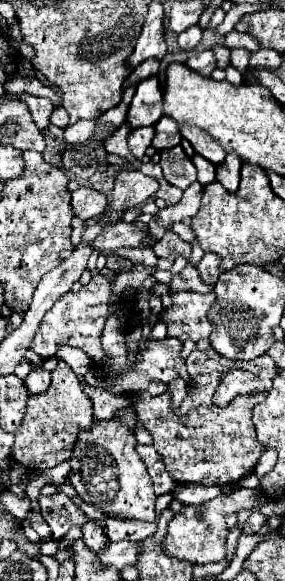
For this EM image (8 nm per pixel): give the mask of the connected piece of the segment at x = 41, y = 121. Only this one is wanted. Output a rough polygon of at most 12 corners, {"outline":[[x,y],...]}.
{"outline":[[16,95],[34,115],[36,127],[46,131],[54,105],[50,99]]}

